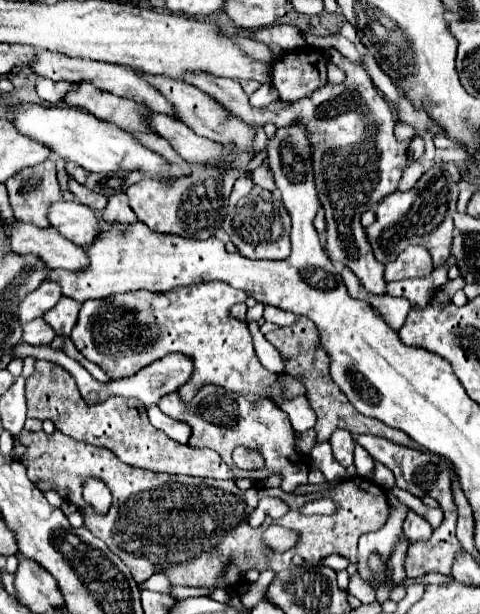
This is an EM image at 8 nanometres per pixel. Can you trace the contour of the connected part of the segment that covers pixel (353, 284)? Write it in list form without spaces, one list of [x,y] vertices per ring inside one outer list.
[[[344,267],[344,269],[342,269],[342,279],[344,279],[346,287],[348,287],[348,293],[350,293],[352,297],[358,297],[358,291],[360,291],[360,281],[352,275],[352,271],[348,271],[348,269]]]

